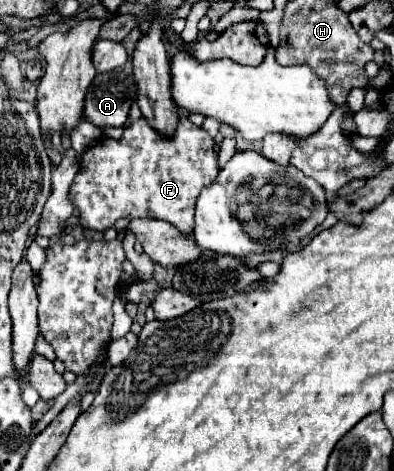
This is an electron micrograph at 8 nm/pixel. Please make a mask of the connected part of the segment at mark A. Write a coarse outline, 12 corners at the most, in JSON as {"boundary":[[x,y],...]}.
{"boundary":[[124,69],[98,73],[84,119],[124,127],[138,89]]}

